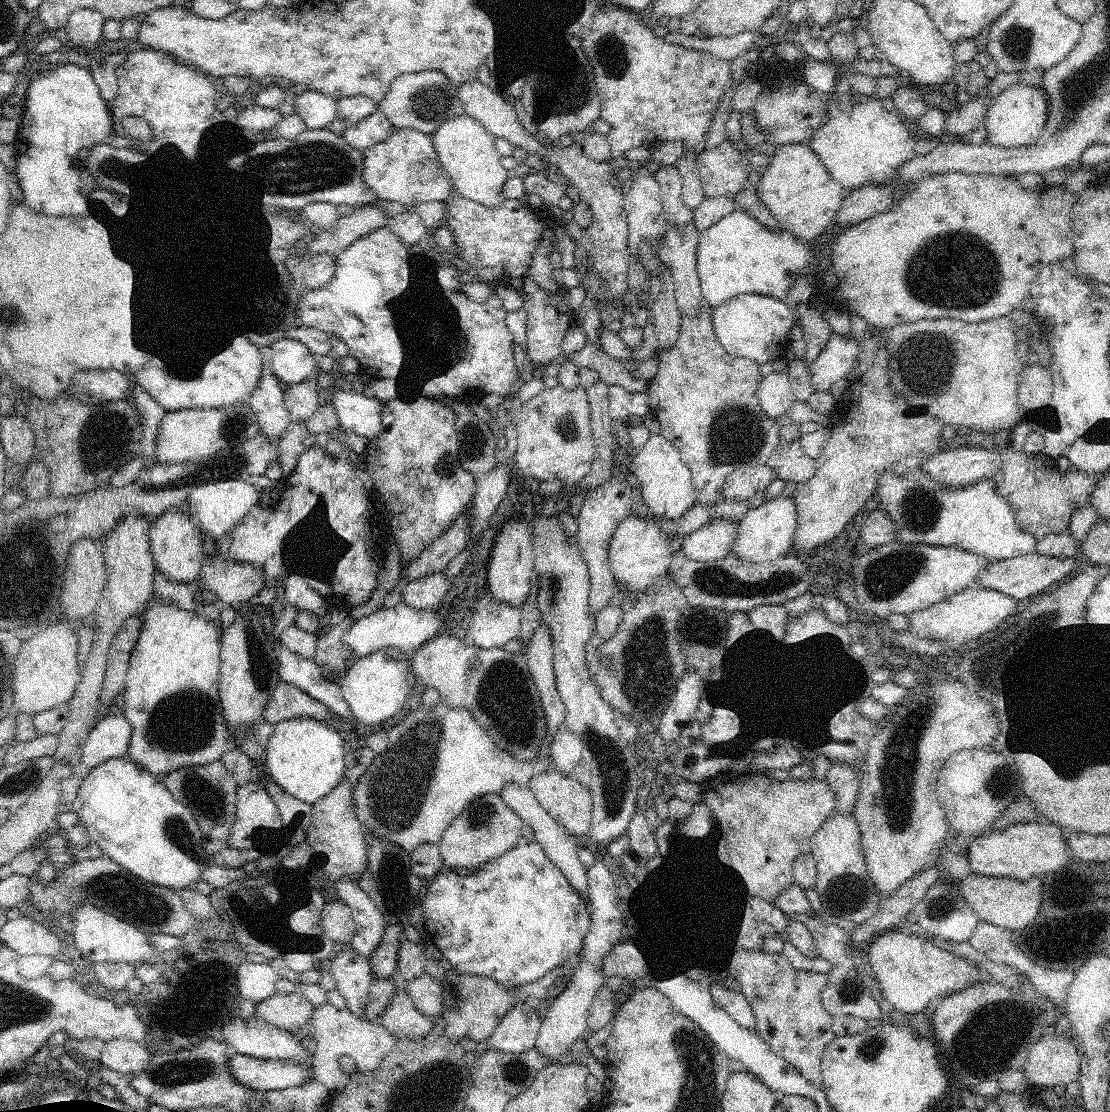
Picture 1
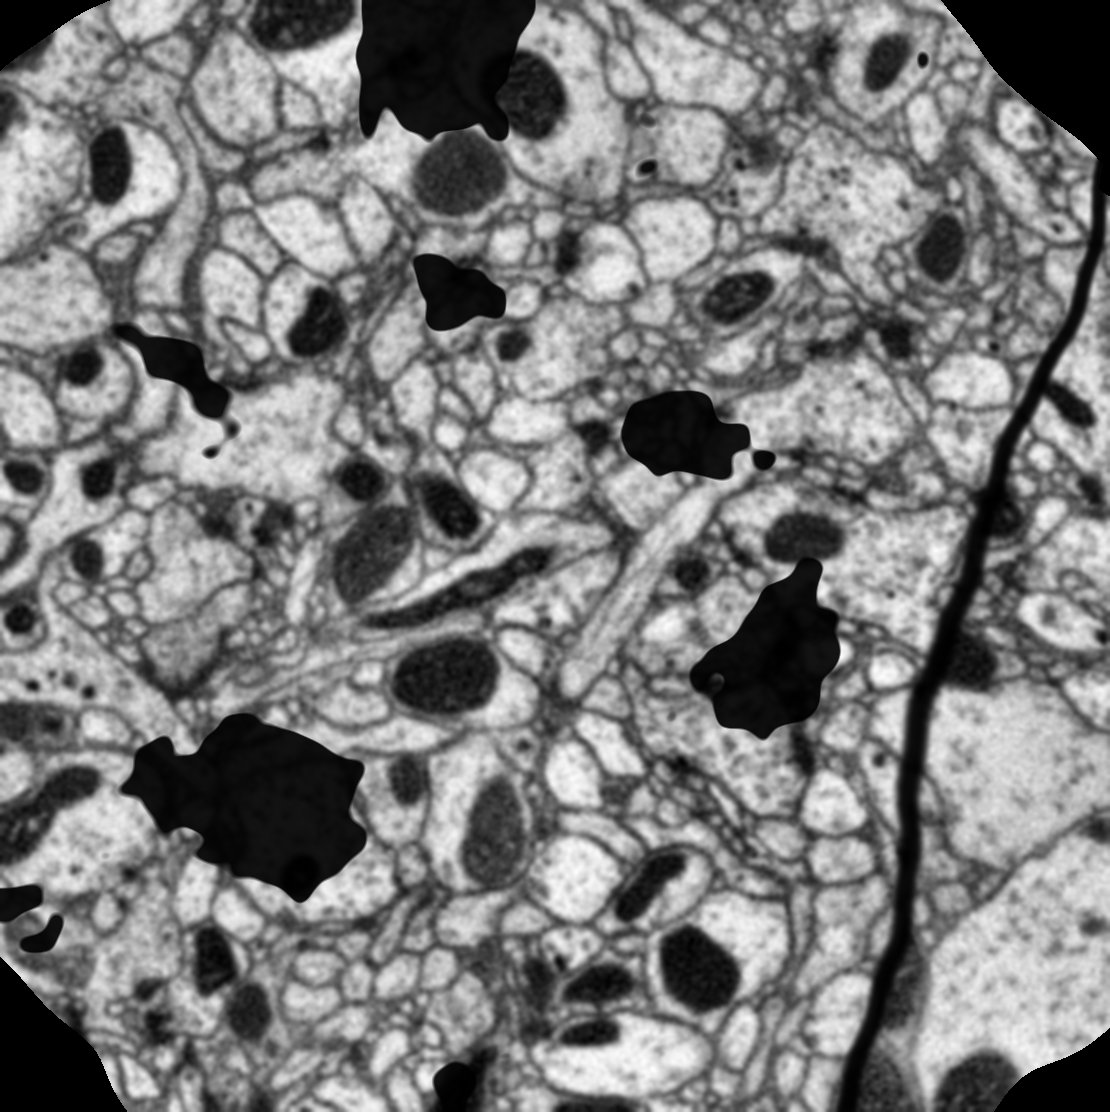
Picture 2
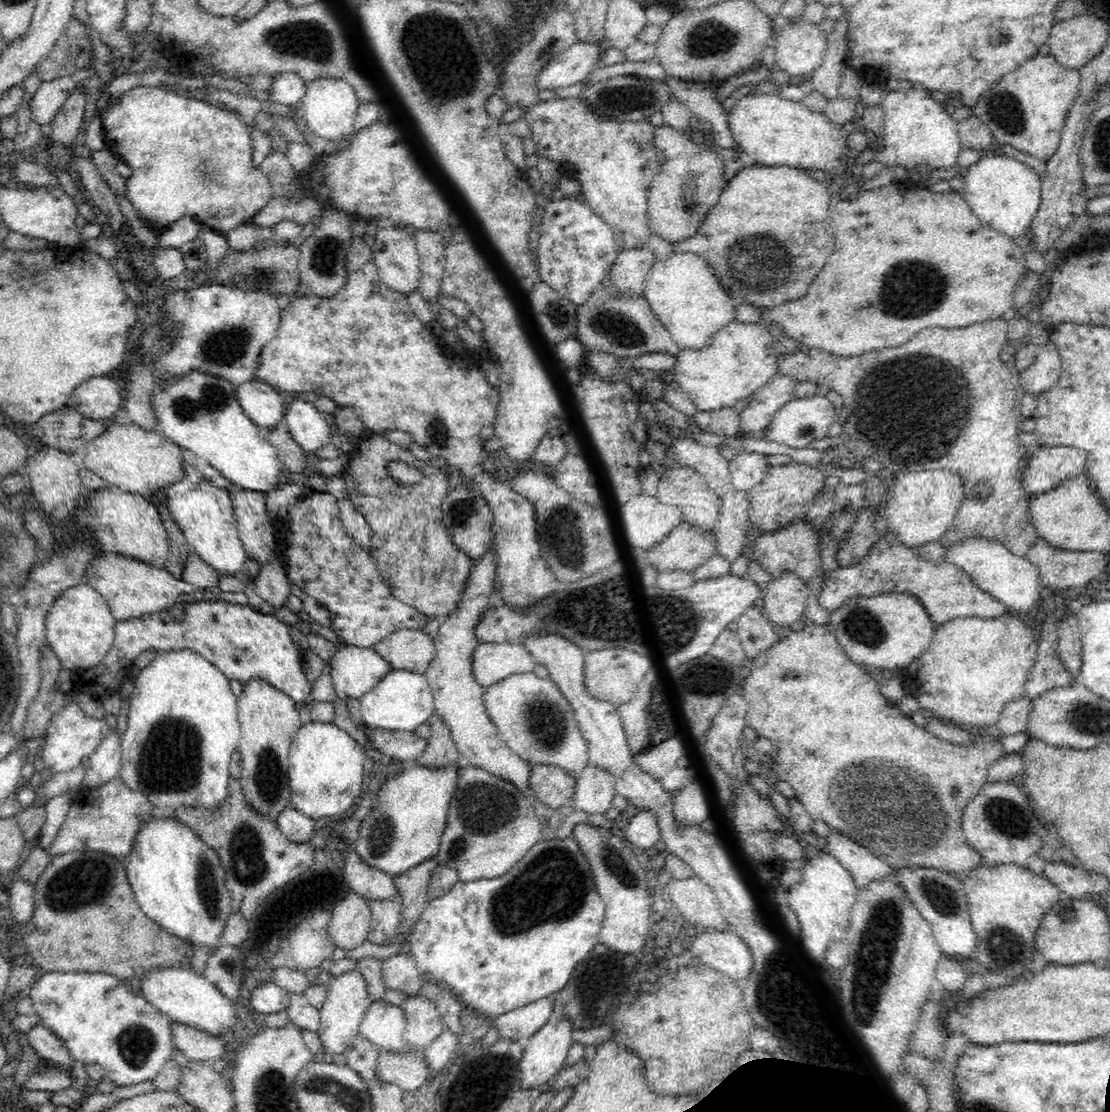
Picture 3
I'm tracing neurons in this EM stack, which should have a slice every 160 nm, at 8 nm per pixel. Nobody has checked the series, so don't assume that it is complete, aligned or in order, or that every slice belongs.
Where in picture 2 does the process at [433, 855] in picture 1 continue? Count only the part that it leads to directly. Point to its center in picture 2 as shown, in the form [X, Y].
[411, 871]

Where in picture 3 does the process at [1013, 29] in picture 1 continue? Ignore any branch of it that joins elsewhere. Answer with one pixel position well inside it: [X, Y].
[1026, 109]

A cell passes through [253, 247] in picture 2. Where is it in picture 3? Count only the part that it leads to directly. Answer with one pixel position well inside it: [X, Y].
[948, 594]

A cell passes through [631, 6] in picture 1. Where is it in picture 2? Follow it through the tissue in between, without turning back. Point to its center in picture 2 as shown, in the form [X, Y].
[1020, 191]

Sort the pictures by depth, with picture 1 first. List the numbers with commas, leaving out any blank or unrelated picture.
1, 2, 3

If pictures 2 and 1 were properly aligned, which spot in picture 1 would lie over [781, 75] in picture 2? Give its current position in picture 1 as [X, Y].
[789, 73]

